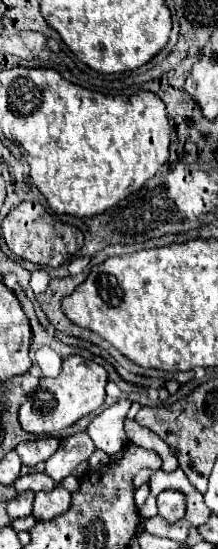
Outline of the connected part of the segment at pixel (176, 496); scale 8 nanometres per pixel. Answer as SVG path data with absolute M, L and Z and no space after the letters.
M174 489L162 491L156 497L156 505L158 505L158 515L168 521L168 523L176 523L178 519L184 517L186 511L186 497Z

